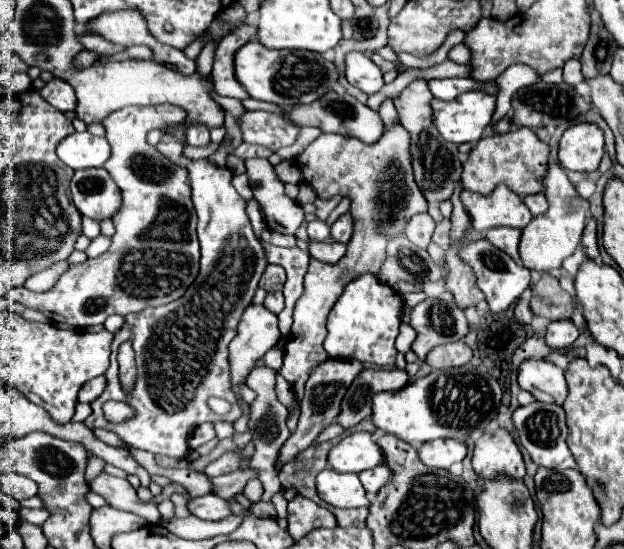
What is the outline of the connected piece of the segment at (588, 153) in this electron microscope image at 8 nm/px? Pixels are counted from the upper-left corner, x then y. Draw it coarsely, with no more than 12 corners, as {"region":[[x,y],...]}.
{"region":[[589,122],[567,128],[559,162],[593,172],[603,156],[603,130]]}

